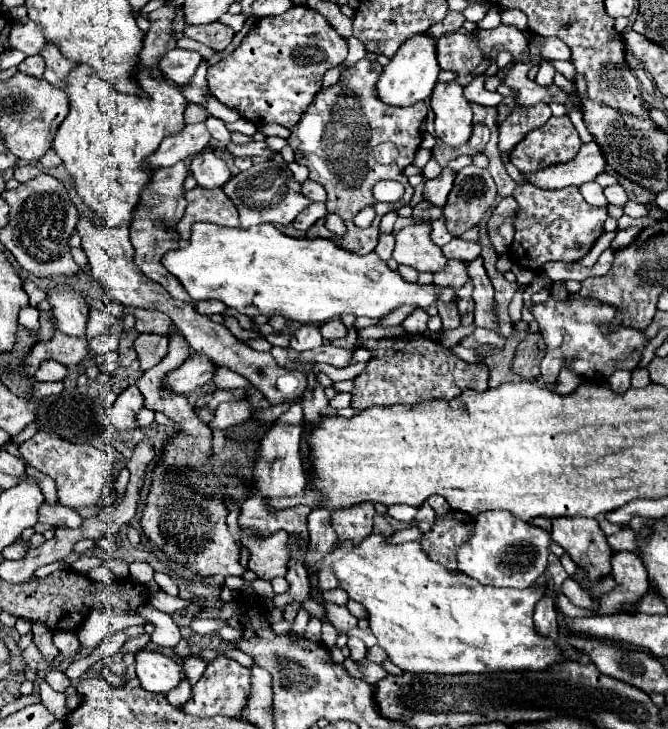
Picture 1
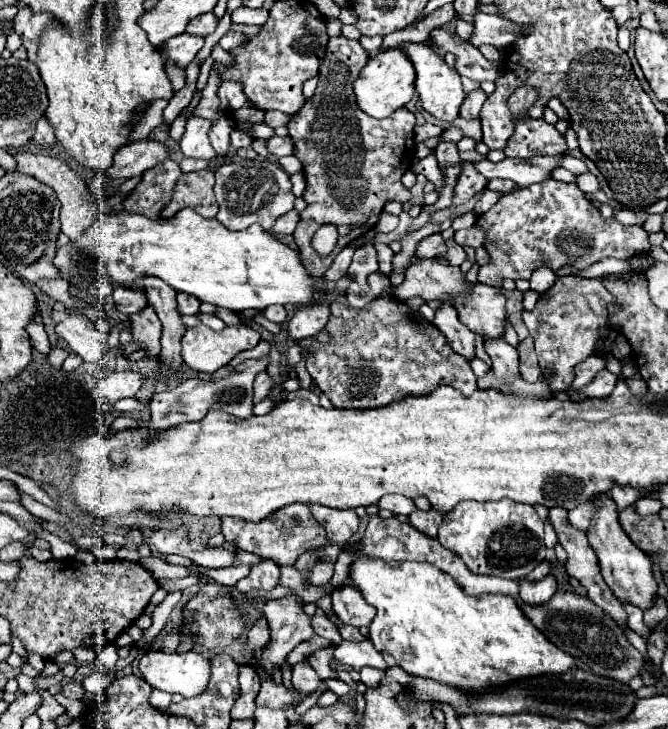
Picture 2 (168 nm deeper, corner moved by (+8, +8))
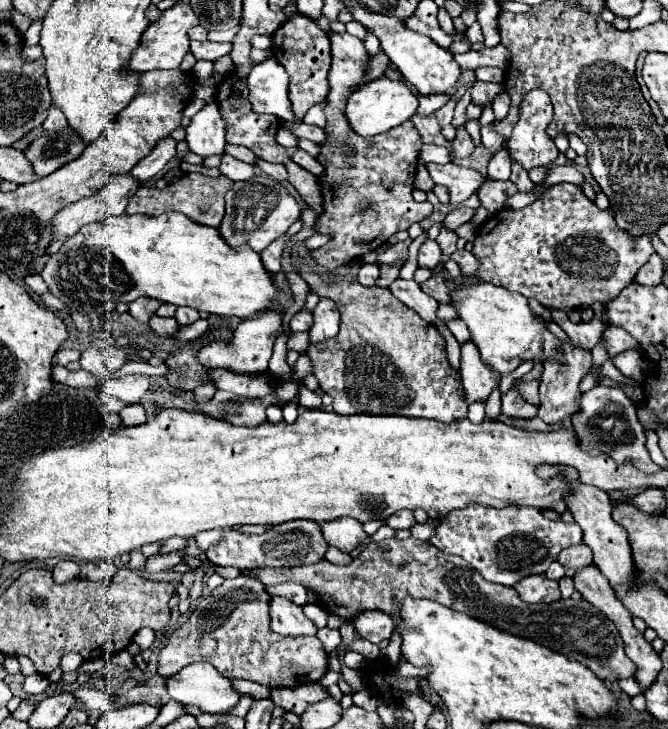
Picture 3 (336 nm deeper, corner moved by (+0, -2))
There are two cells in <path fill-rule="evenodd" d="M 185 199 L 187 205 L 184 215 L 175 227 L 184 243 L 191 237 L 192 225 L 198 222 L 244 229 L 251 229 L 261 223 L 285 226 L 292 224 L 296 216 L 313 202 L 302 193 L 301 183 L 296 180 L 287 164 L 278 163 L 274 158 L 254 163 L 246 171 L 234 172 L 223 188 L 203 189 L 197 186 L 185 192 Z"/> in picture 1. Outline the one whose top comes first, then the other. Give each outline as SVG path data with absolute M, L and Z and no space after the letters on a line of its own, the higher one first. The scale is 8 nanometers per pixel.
M274 158L254 163L246 171L234 172L223 191L240 212L240 225L244 229L251 229L261 223L284 226L292 224L296 216L313 202L302 193L301 183L296 180L287 164L278 163Z
M197 186L185 192L187 202L184 215L175 227L184 243L191 237L192 225L208 222L223 227L241 228L240 212L233 201L229 200L223 188L203 189Z

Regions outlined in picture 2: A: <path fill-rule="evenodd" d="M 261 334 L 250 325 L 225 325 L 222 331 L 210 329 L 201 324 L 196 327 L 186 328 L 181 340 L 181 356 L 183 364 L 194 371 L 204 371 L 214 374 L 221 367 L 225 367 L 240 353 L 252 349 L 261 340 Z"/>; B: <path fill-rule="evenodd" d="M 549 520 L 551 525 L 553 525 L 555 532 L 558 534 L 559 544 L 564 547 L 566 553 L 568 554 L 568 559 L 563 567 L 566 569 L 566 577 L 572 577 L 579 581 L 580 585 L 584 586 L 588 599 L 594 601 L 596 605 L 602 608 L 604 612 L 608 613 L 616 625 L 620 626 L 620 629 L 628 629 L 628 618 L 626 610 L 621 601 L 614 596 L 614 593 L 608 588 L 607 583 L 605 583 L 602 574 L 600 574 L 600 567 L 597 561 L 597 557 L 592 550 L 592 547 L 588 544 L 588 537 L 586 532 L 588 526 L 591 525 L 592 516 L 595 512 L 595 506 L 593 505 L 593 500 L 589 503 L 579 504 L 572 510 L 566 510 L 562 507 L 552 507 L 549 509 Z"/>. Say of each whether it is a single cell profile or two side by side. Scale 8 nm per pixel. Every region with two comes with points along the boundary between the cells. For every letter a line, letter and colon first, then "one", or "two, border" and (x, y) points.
A: one
B: two, border (568, 510), (566, 514), (567, 521), (574, 528), (584, 531)

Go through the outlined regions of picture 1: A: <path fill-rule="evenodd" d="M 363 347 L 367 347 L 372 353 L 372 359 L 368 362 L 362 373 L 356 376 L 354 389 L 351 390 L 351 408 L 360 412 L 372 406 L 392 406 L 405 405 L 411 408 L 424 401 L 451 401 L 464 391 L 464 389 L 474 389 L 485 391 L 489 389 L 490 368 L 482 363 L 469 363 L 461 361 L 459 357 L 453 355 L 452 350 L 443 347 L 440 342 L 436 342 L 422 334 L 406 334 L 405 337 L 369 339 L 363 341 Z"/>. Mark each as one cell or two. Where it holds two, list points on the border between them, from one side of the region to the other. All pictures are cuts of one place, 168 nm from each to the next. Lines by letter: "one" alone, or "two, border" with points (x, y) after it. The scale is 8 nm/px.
A: one

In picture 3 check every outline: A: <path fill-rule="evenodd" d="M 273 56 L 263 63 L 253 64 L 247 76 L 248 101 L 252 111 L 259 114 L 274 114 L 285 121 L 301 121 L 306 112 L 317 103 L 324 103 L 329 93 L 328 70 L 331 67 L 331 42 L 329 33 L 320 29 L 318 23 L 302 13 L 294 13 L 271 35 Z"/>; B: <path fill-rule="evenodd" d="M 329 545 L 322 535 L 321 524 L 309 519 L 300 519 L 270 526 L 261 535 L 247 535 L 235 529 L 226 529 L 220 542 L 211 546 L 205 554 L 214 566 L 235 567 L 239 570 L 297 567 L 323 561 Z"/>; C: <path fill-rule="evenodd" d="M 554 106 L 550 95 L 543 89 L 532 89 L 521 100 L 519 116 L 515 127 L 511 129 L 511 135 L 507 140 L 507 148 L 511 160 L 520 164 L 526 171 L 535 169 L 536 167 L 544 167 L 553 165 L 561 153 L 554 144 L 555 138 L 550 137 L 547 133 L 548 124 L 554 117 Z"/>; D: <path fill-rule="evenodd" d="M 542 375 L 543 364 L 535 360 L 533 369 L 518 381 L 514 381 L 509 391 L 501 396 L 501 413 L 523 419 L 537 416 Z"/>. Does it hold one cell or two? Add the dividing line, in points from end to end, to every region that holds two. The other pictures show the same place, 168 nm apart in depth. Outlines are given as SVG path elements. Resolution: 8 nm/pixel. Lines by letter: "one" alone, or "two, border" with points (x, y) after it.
A: two, border (272, 56), (283, 66), (288, 76), (288, 102), (291, 112), (297, 120)
B: one
C: one
D: two, border (521, 379), (518, 382), (520, 393), (531, 404), (536, 406)

